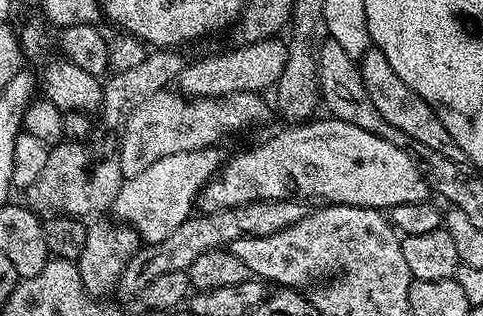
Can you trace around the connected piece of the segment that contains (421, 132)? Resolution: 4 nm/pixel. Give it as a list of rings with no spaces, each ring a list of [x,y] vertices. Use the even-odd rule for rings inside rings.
[[[368,51],[361,58],[360,67],[362,81],[368,90],[368,98],[372,98],[376,110],[380,110],[380,114],[384,114],[384,118],[388,118],[388,122],[392,122],[392,126],[396,126],[396,130],[404,130],[404,134],[408,134],[414,142],[421,142],[424,146],[428,146],[428,150],[436,150],[436,154],[444,154],[444,158],[452,158],[456,161],[463,159],[460,146],[456,146],[452,134],[448,134],[448,130],[444,130],[444,122],[440,122],[440,118],[432,110],[432,106],[428,106],[428,102],[424,102],[424,98],[420,98],[420,94],[416,94],[416,90],[412,90],[412,86],[407,86],[400,79],[400,74],[396,74],[396,70],[392,70],[391,63],[382,52]]]

